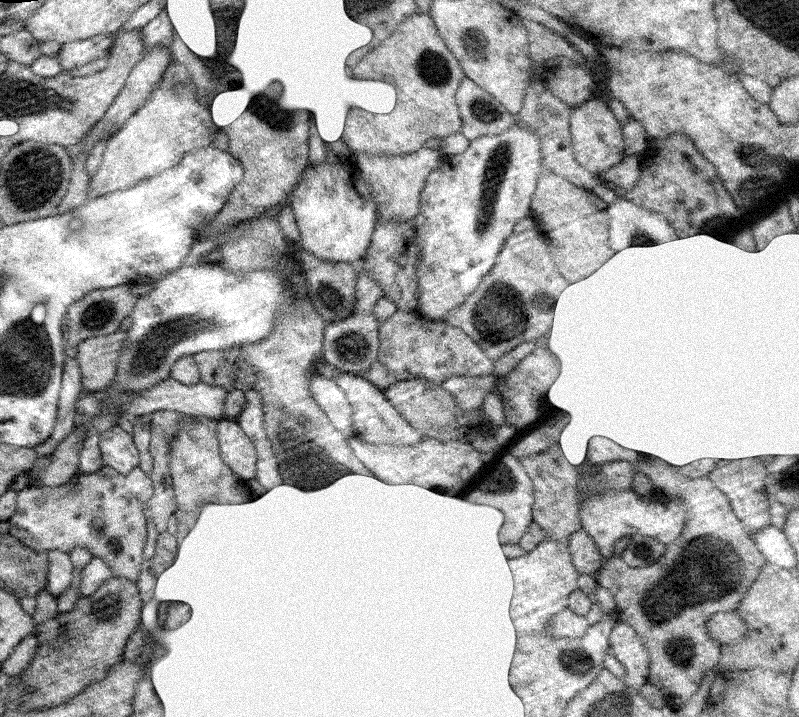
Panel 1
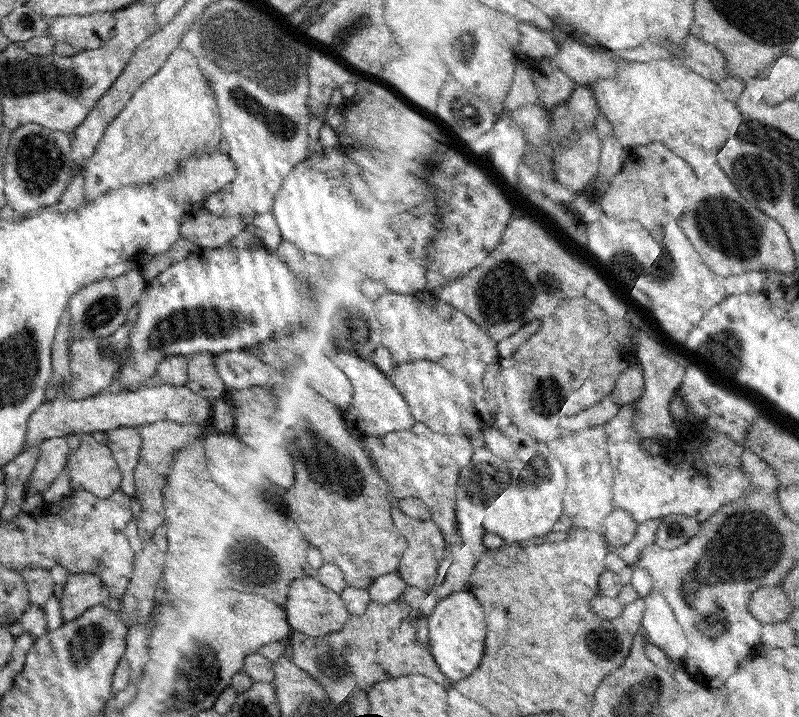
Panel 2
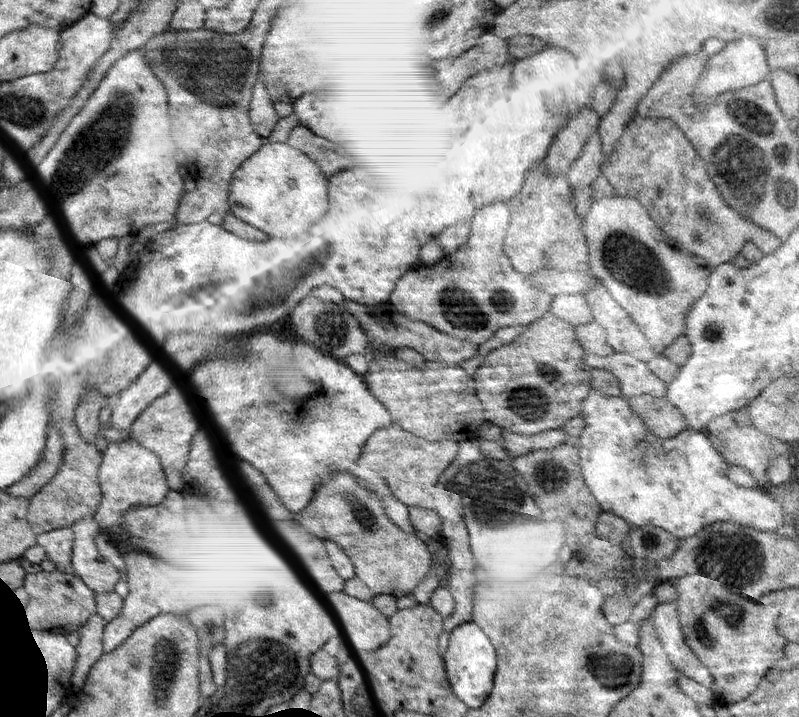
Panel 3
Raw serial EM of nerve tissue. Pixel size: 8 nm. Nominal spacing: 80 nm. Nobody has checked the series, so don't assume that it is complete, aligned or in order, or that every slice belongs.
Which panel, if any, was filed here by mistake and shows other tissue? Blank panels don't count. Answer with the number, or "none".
none

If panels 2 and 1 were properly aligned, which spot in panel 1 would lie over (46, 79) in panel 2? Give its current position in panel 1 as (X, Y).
(49, 101)

